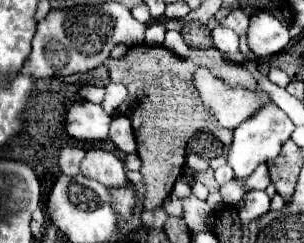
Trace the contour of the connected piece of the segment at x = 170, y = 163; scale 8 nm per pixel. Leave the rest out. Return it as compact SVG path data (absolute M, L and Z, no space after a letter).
M139 44L129 48L129 52L119 60L105 60L113 82L123 82L129 88L129 94L137 94L137 106L131 112L131 124L137 138L137 154L141 158L141 174L145 176L149 202L143 208L143 224L153 224L153 210L163 204L163 200L171 194L175 180L179 178L187 155L188 140L199 130L213 132L223 146L231 146L233 130L221 128L215 116L205 110L201 104L201 96L197 96L197 88L193 84L193 72L197 68L211 70L219 80L223 80L229 88L257 88L257 80L253 74L241 66L221 58L217 48L211 50L193 50L189 58L179 58L163 46L147 46Z

